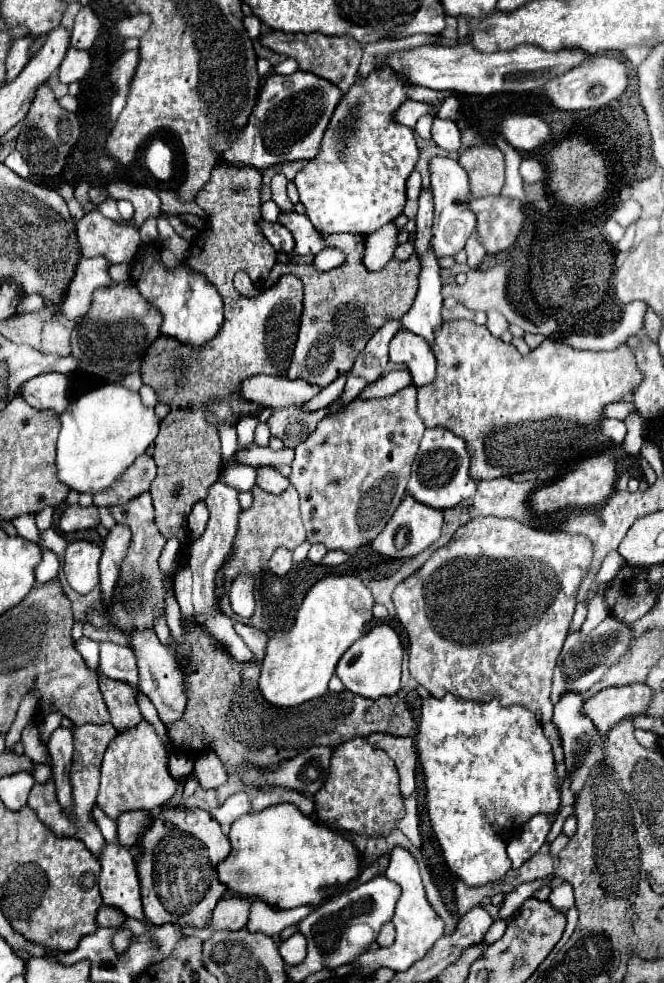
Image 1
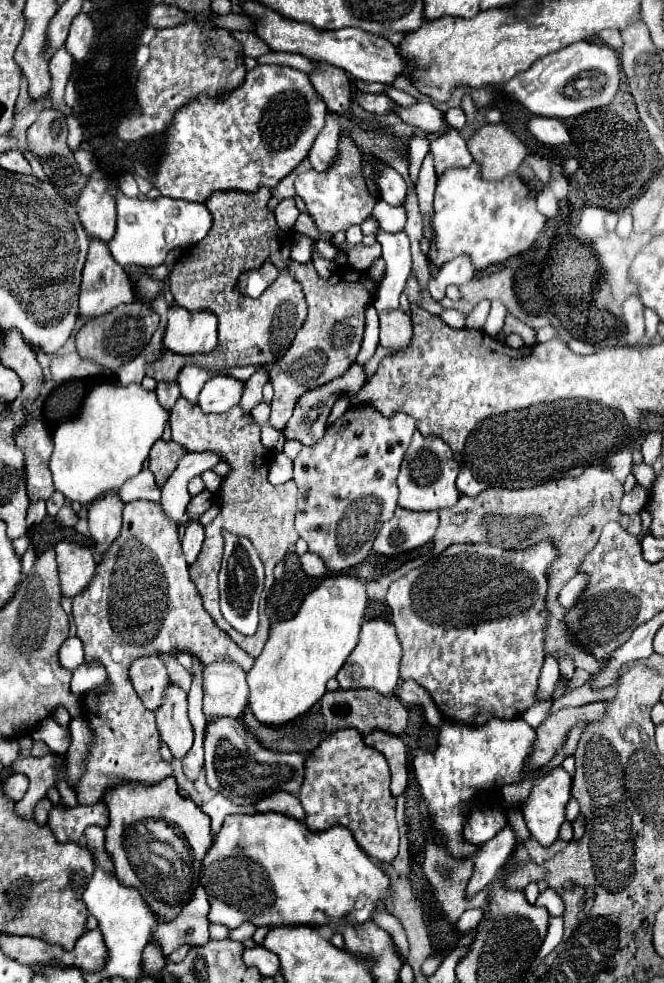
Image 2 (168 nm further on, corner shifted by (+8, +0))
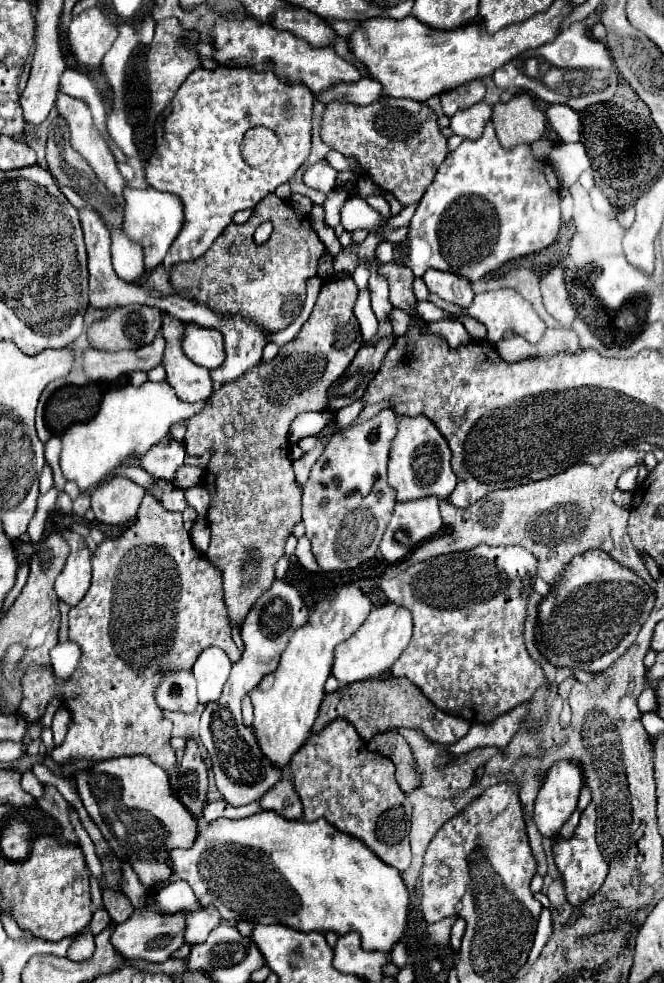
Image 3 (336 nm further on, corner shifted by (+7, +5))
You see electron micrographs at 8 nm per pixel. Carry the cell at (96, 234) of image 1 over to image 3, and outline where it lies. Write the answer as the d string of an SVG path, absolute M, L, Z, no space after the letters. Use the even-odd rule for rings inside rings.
M59 92L59 96L57 96L57 108L59 108L59 114L61 114L61 116L67 120L67 124L69 124L69 130L71 130L71 146L91 164L91 168L93 168L97 180L99 180L101 184L105 184L105 188L109 190L109 194L119 196L119 194L123 192L125 180L123 180L123 176L119 174L117 164L115 164L115 158L113 158L113 154L109 152L109 148L107 148L103 136L101 136L101 134L97 132L97 128L93 126L93 118L91 118L91 110L89 110L87 102Z

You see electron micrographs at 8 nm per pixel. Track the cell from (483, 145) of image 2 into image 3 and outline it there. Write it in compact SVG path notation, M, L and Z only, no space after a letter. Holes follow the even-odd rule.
M519 94L505 104L497 102L491 122L505 150L513 150L517 144L533 144L545 130L545 114L533 106L529 94Z

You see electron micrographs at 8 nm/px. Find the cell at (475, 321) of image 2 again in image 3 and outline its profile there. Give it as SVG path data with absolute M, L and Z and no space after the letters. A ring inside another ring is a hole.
M417 302L417 314L423 318L423 320L427 320L427 322L439 322L439 320L451 320L451 316L455 316L455 314L449 314L449 312L445 312L445 310L441 310L441 308L437 308L433 302Z

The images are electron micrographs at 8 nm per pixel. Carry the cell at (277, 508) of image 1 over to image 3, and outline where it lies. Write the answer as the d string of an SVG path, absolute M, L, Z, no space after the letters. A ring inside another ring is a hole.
M353 278L327 280L321 286L317 304L309 320L301 326L299 334L289 344L279 348L277 356L269 364L261 362L259 368L255 368L255 372L249 372L243 380L221 386L199 414L185 420L187 432L183 438L183 446L187 454L203 456L205 450L213 450L205 474L205 488L211 494L211 506L207 514L207 522L211 528L211 544L205 552L205 558L223 574L223 600L227 606L231 628L237 626L241 630L243 620L257 602L257 598L263 596L263 592L267 592L267 588L271 588L271 584L275 582L275 562L285 554L285 542L293 534L293 528L301 522L303 490L291 470L287 432L297 414L311 410L319 412L325 408L327 388L347 370L355 352L363 346L359 322L353 314L357 292L359 290ZM247 544L255 544L255 550L259 550L261 572L251 588L241 588L243 548L247 548Z

